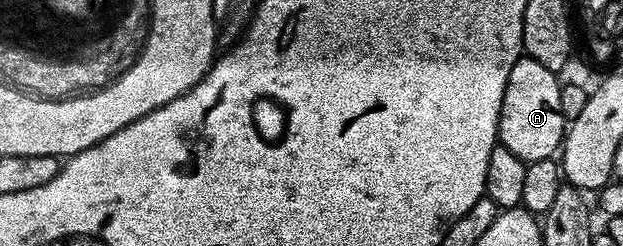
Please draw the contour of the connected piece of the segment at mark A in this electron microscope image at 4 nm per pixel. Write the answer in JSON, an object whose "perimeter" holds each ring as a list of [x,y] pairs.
{"perimeter":[[[520,57],[513,69],[509,69],[509,81],[501,101],[498,138],[501,146],[526,164],[552,158],[562,148],[565,134],[563,94],[556,72],[545,69],[541,61]]]}

